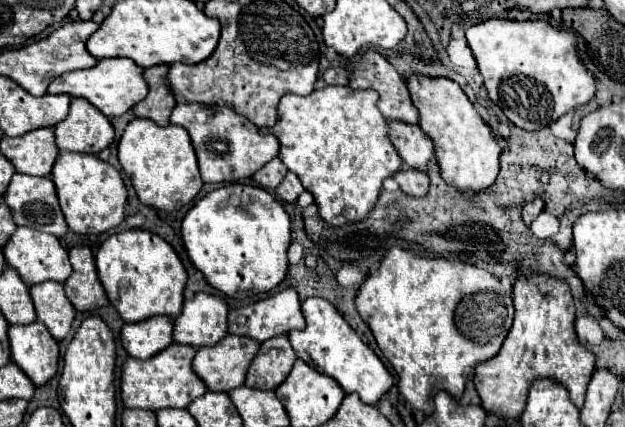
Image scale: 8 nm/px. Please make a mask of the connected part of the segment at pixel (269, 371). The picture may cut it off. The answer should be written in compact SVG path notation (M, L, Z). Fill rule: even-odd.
M279 335L261 343L249 371L245 377L245 385L253 389L275 389L289 375L297 355L287 339L287 335Z

